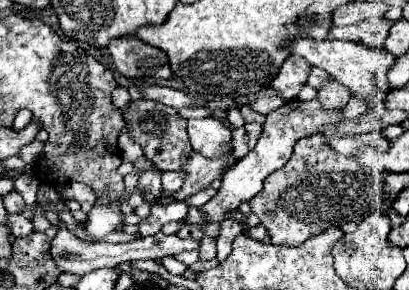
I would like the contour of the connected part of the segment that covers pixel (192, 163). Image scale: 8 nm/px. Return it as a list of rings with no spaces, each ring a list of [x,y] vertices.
[[[191,151],[191,157],[183,165],[185,181],[183,181],[181,191],[175,193],[175,199],[177,201],[185,201],[191,195],[195,195],[195,193],[211,187],[211,183],[221,177],[221,173],[225,171],[227,163],[231,163],[231,161],[235,161],[233,155],[231,157],[223,157],[223,161],[209,161],[201,153]]]

